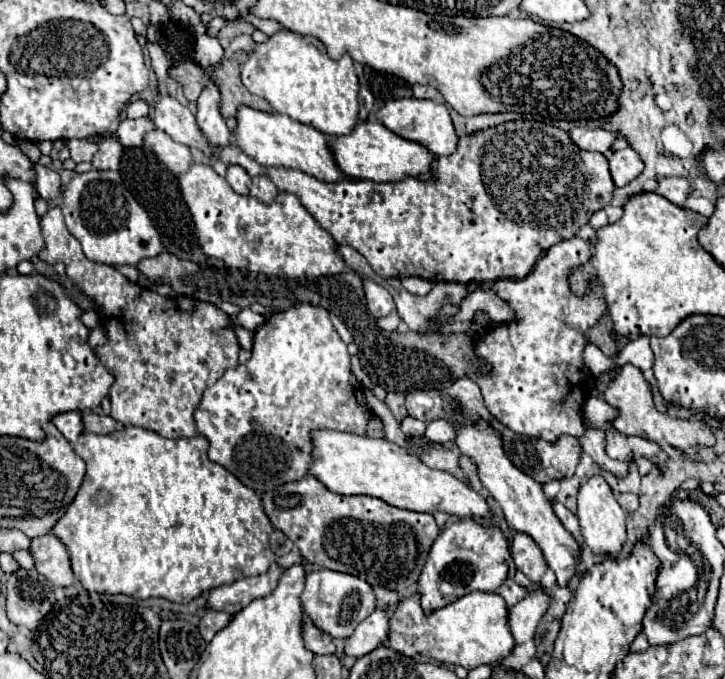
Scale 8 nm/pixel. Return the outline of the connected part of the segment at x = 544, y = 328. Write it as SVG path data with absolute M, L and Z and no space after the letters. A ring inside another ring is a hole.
M574 236L570 240L554 244L534 264L534 270L526 278L522 280L506 278L506 280L496 280L492 284L492 292L498 294L514 310L514 320L488 326L480 336L472 340L472 348L474 354L478 356L480 366L488 368L488 372L474 372L474 380L482 390L484 404L490 410L490 414L518 434L542 438L546 442L556 442L560 436L580 438L580 434L584 434L582 414L584 414L584 404L588 400L592 374L584 366L582 352L588 344L586 330L596 326L602 312L606 310L606 302L596 282L592 282L592 290L588 294L584 296L572 294L572 288L568 286L568 270L576 270L576 266L582 266L584 262L588 262L588 258L592 258L590 244Z

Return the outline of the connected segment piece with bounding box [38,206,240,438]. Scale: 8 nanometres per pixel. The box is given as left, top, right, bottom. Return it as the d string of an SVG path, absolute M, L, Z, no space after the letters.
M58 206L50 208L42 216L40 226L42 226L42 236L46 244L40 250L38 258L48 264L64 262L68 278L98 306L98 318L106 334L106 342L98 346L94 352L114 374L114 384L108 394L112 402L110 416L120 424L124 424L126 428L140 426L164 438L196 436L198 432L194 428L194 410L200 404L202 392L210 388L218 378L222 378L222 374L228 368L238 366L240 346L238 346L230 316L226 316L226 312L222 312L218 306L210 302L202 302L188 296L162 296L150 288L132 284L124 274L120 274L116 268L108 264L90 262L84 256L80 242L68 232L62 210Z

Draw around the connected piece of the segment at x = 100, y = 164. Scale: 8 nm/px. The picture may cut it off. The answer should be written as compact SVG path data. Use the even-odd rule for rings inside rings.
M104 134L106 140L98 144L98 154L92 160L94 170L118 170L120 168L120 156L122 156L122 144L110 134Z

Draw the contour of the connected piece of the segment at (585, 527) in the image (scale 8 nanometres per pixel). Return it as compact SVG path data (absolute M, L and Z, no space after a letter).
M602 476L590 478L580 488L576 516L580 520L584 546L588 546L594 554L606 556L606 554L616 554L616 552L622 550L622 546L626 542L626 516L624 516L620 504L616 502L616 496L614 496L612 488L606 484L606 480Z

